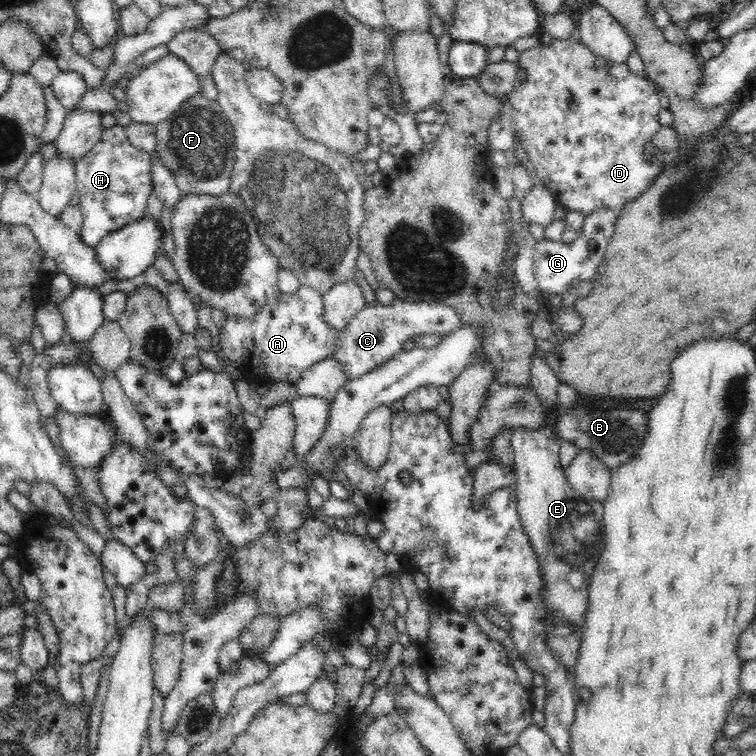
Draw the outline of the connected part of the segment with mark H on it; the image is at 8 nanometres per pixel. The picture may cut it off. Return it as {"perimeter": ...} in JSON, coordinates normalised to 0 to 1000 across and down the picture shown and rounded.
{"perimeter":[[[164,167],[139,169],[134,184],[101,216],[99,224],[101,251],[111,287],[104,311],[114,327],[126,328],[142,310],[196,284],[194,267],[204,251],[200,204],[183,198],[169,185]]]}

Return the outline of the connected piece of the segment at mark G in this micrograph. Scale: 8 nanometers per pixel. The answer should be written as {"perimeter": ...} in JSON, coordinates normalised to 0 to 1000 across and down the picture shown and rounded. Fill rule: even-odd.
{"perimeter":[[[796,275],[774,287],[771,303],[765,307],[758,321],[743,321],[742,317],[735,320],[728,316],[710,319],[706,328],[705,358],[713,384],[720,390],[739,394],[746,386],[757,382],[751,378],[759,368],[765,368],[769,373],[783,370],[800,340],[817,287],[817,279]]]}

